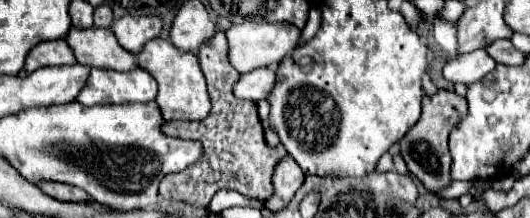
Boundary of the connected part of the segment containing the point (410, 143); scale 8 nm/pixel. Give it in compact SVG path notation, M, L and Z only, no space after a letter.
M439 89L435 95L425 95L423 97L421 119L399 141L399 151L401 151L401 157L405 159L405 163L409 167L409 173L415 175L425 185L427 191L439 191L439 189L443 189L451 183L451 175L449 175L451 155L449 155L449 147L447 147L447 137L449 137L451 129L465 115L467 115L465 97L459 97L453 91Z

